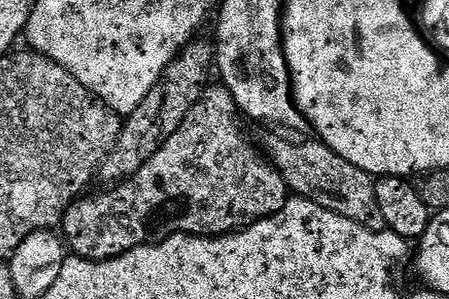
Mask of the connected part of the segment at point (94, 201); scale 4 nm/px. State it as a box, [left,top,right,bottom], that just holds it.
[62,82,290,260]

